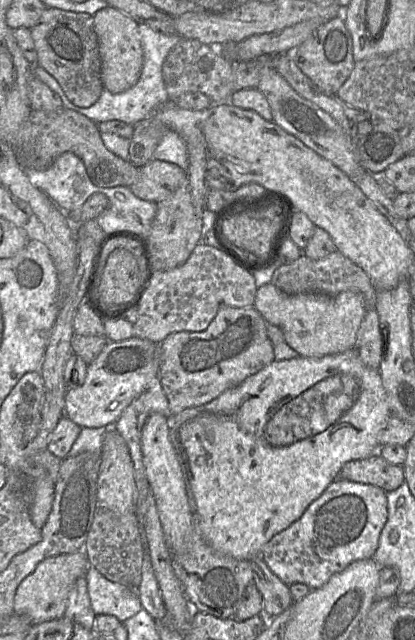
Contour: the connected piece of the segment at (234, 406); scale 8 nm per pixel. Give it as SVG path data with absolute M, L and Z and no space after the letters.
M355 350L320 358L299 356L289 360L275 360L239 385L224 391L214 400L168 416L170 438L176 444L180 453L181 466L185 463L185 471L195 505L193 516L198 521L198 527L204 540L215 551L238 560L252 560L259 557L263 547L275 535L297 521L309 505L319 498L326 488L339 477L345 463L367 459L378 453L380 448L379 433L384 429L391 416L388 395L378 370L365 366Z

